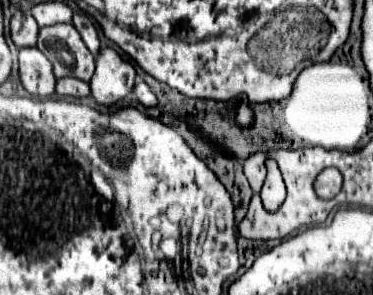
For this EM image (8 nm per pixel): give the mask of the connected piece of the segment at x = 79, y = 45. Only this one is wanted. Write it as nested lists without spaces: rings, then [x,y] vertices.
[[[52,24],[40,28],[36,46],[52,62],[56,78],[74,76],[90,82],[94,74],[94,56],[84,46],[72,24]]]

